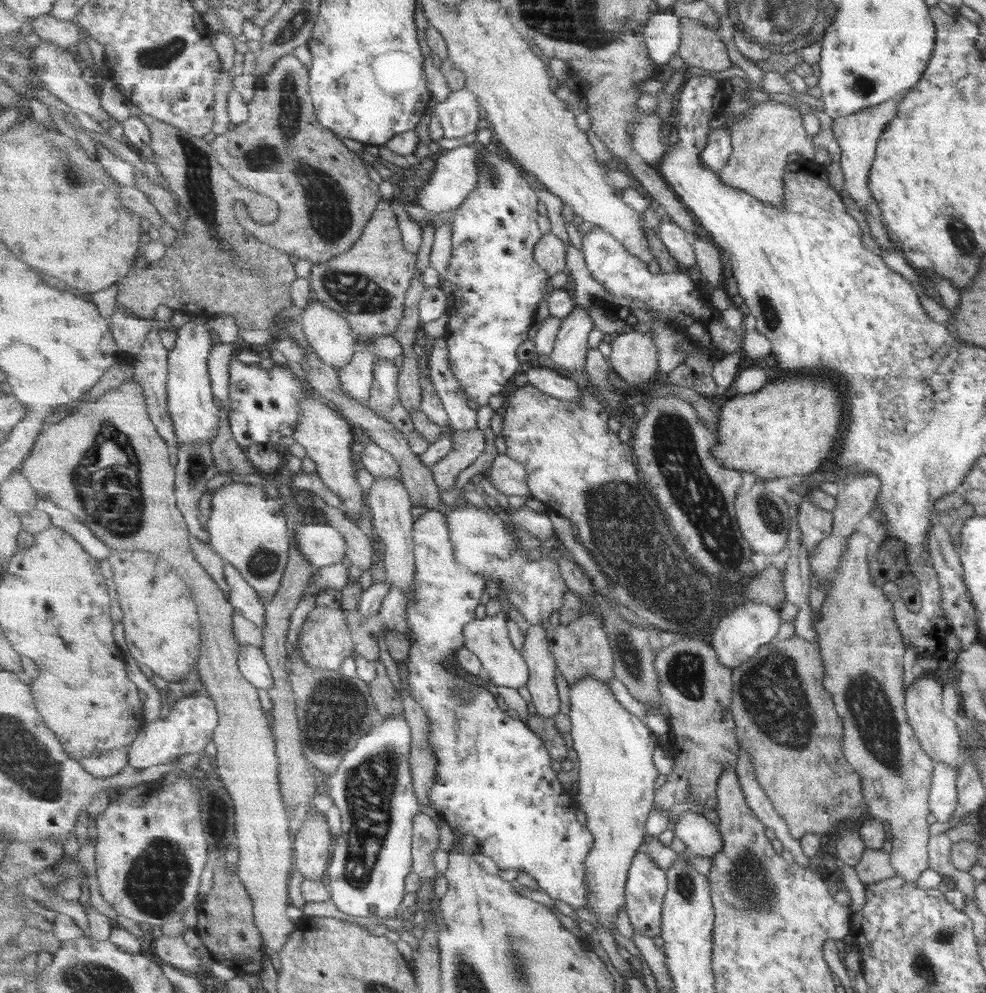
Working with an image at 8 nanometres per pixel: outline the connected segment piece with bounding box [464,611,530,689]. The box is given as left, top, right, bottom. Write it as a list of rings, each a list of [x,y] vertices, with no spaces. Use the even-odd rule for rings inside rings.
[[[500,611],[491,618],[486,616],[466,624],[464,628],[465,647],[478,657],[482,663],[482,672],[493,681],[496,687],[526,688],[530,680],[530,669],[523,653],[514,647],[504,614],[505,611]]]

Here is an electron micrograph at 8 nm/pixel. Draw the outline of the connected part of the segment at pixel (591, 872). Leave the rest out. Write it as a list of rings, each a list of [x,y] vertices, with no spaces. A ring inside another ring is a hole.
[[[583,678],[579,680],[579,684],[575,684],[575,686],[570,687],[570,702],[571,702],[571,708],[570,712],[568,713],[568,716],[571,720],[571,725],[569,727],[572,735],[572,739],[574,740],[573,748],[578,752],[578,758],[579,758],[579,796],[575,799],[576,802],[579,805],[579,809],[583,811],[583,813],[587,816],[587,828],[594,834],[595,844],[594,848],[592,848],[592,851],[590,852],[590,856],[588,856],[586,865],[588,868],[588,880],[586,880],[586,883],[588,884],[588,889],[590,890],[590,898],[588,898],[588,906],[586,908],[589,910],[591,914],[594,916],[597,916],[599,918],[600,923],[603,925],[599,925],[599,927],[595,927],[593,931],[592,938],[589,938],[589,941],[594,941],[595,944],[599,945],[603,950],[606,951],[608,954],[612,964],[614,965],[614,968],[621,974],[627,974],[628,970],[631,970],[634,975],[637,975],[636,967],[634,964],[632,964],[630,961],[625,960],[620,954],[619,954],[619,946],[618,943],[615,942],[615,936],[611,933],[610,929],[607,929],[607,925],[609,922],[615,921],[615,918],[617,914],[619,914],[619,910],[621,908],[626,908],[626,886],[628,881],[628,874],[631,868],[631,865],[633,864],[635,855],[638,853],[638,850],[640,850],[640,847],[645,844],[645,836],[646,836],[646,830],[647,828],[647,819],[650,818],[651,815],[651,809],[654,808],[655,803],[655,795],[657,795],[658,787],[657,787],[657,778],[659,778],[659,770],[657,770],[657,767],[655,766],[655,759],[654,759],[654,752],[657,750],[658,744],[657,740],[655,740],[653,732],[651,732],[650,728],[647,728],[648,726],[645,726],[640,718],[638,716],[635,716],[632,712],[629,712],[617,702],[617,698],[613,696],[613,692],[611,692],[611,688],[607,686],[607,684],[603,684],[603,682],[599,682],[597,678]]]

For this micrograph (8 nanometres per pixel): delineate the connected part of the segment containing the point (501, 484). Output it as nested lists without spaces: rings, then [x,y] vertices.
[[[498,454],[491,464],[489,477],[493,486],[505,496],[528,496],[532,492],[528,484],[529,474],[523,464],[508,454]]]

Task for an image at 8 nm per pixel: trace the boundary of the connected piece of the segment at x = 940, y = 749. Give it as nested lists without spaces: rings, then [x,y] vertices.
[[[917,668],[912,684],[904,692],[903,708],[907,723],[911,725],[913,735],[921,750],[934,762],[944,762],[958,770],[958,756],[961,751],[959,736],[953,720],[942,711],[941,684],[927,674],[925,668]]]

